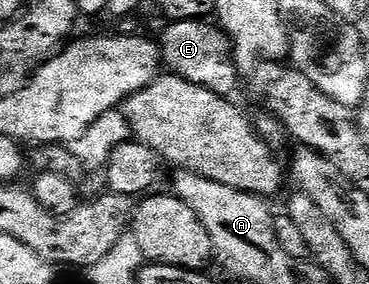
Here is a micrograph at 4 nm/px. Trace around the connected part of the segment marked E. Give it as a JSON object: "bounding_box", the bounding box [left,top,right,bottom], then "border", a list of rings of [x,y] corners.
{"bounding_box":[158,19,236,97],"border":[[[177,19],[169,22],[168,28],[161,33],[160,39],[158,38],[160,61],[171,74],[177,75],[179,79],[185,79],[194,85],[210,89],[215,95],[228,97],[231,96],[231,91],[236,87],[236,63],[232,60],[234,47],[219,26],[213,25],[211,27],[210,24],[211,22],[199,19]]]}

